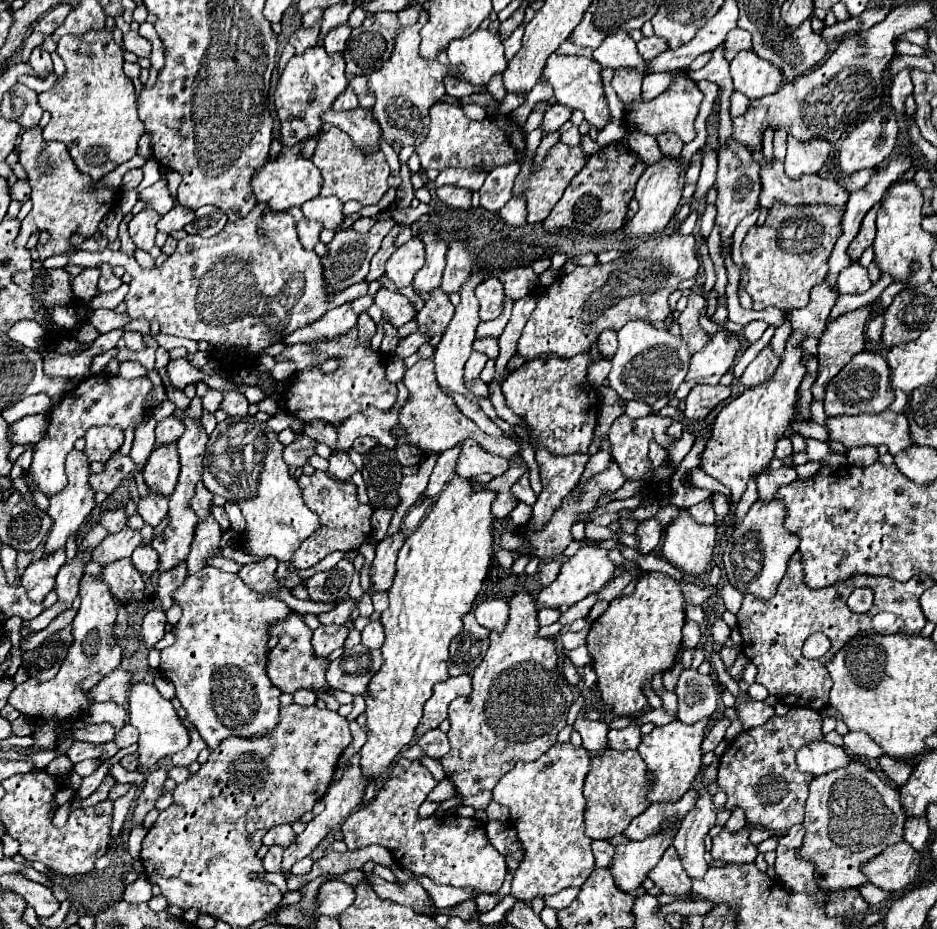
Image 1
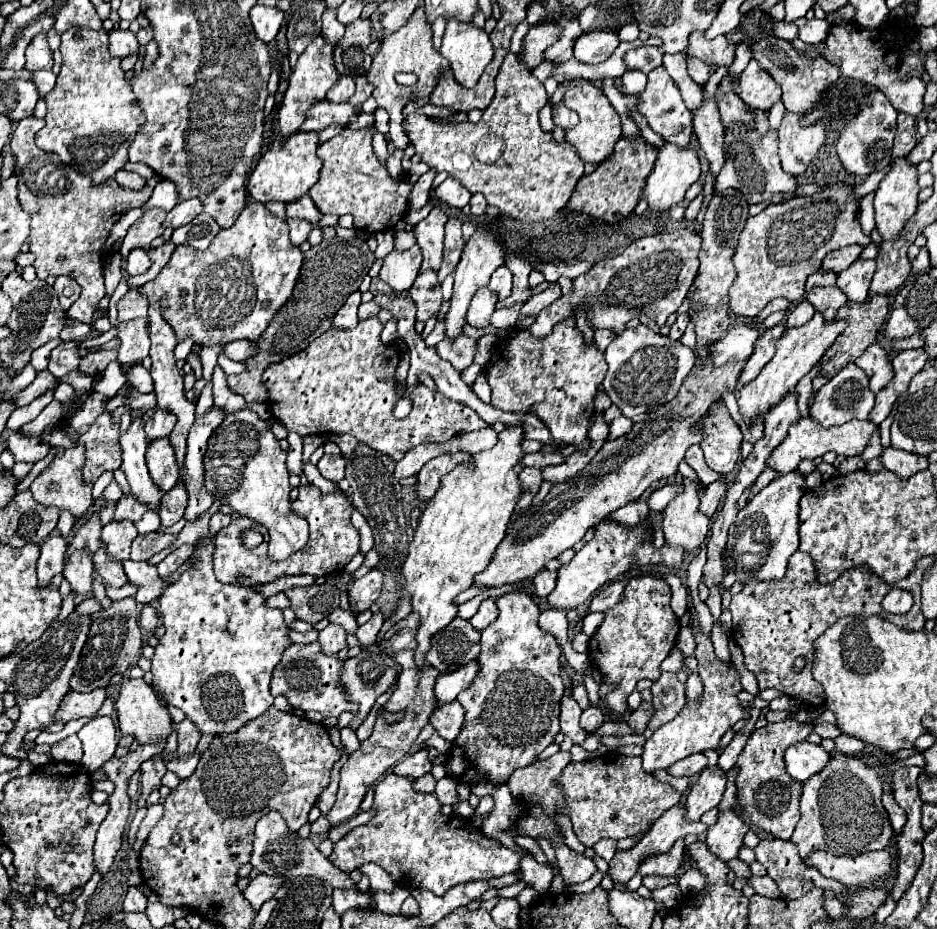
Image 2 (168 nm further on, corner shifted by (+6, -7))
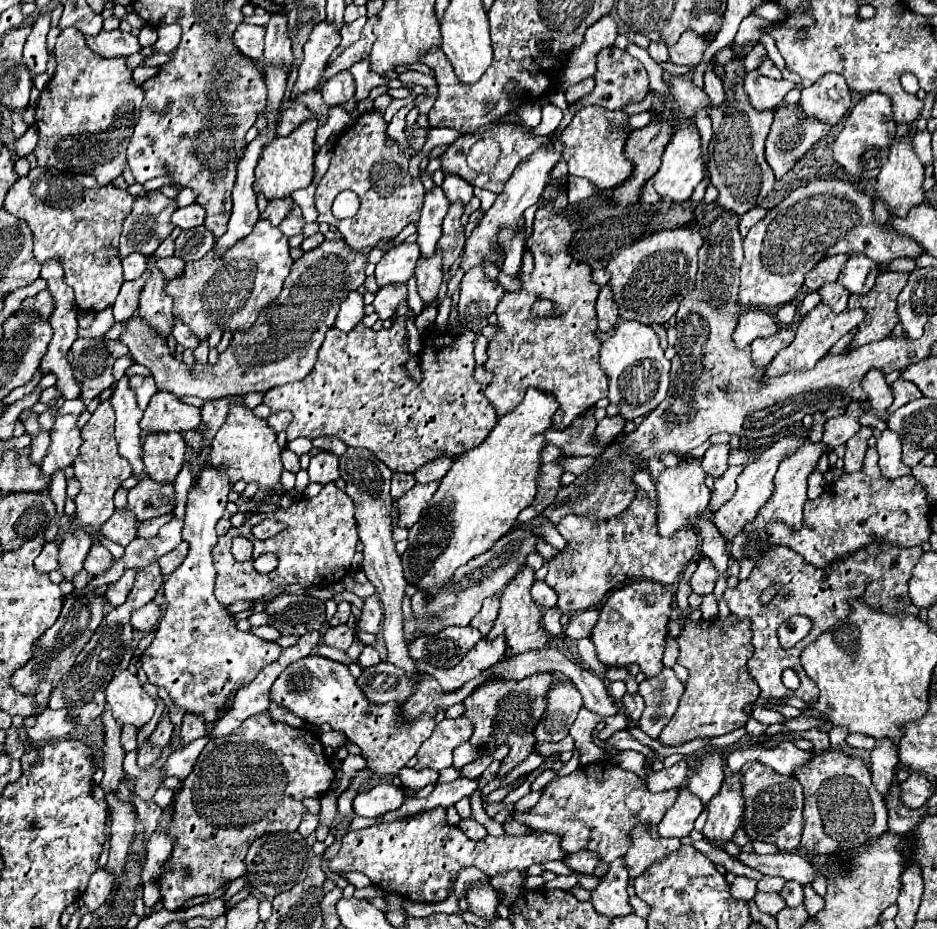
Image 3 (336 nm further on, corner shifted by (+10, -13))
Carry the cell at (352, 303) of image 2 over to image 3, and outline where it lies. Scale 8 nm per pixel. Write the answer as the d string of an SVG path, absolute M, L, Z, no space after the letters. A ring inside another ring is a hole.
M351 292L347 296L347 300L341 304L341 310L337 314L335 320L335 328L339 328L341 332L349 332L355 328L355 324L361 322L361 318L365 316L363 312L363 296L359 292Z

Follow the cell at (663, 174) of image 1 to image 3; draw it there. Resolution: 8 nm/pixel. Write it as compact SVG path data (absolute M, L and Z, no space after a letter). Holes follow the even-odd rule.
M681 126L671 142L667 144L663 158L661 158L661 168L653 176L653 186L659 196L667 196L671 202L685 202L689 200L691 192L695 186L703 180L703 154L701 154L701 140L699 132L695 126Z

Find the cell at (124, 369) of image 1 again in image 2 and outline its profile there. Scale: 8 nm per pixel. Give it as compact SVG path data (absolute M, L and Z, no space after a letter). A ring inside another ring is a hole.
M141 364L133 366L129 370L129 382L133 388L137 388L141 394L147 394L147 392L153 392L153 380L151 380L151 374L149 370L145 370Z

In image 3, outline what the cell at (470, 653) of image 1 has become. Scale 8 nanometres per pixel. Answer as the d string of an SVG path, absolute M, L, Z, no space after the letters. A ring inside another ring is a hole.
M449 626L437 634L421 636L409 642L407 650L415 662L425 662L435 668L453 668L481 638L483 634L471 626Z

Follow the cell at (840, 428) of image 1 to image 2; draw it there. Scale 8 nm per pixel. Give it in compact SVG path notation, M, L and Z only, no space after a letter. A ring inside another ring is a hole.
M799 418L791 428L789 428L789 434L787 438L773 450L773 454L767 458L767 466L771 470L775 470L779 476L785 476L793 470L797 470L799 462L809 458L809 460L815 460L819 456L823 456L825 452L833 450L837 454L843 454L843 456L857 456L863 452L865 444L869 442L869 438L873 436L873 432L877 430L875 424L867 422L867 420L851 420L849 424L843 424L839 428L823 428L817 420L813 418Z

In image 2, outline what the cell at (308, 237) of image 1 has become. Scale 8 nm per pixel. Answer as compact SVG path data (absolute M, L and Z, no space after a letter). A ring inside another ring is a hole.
M287 220L287 224L289 224L289 234L291 234L291 242L295 244L295 246L299 246L301 242L305 242L307 240L307 236L309 236L309 232L311 232L311 222L307 222L307 220Z

